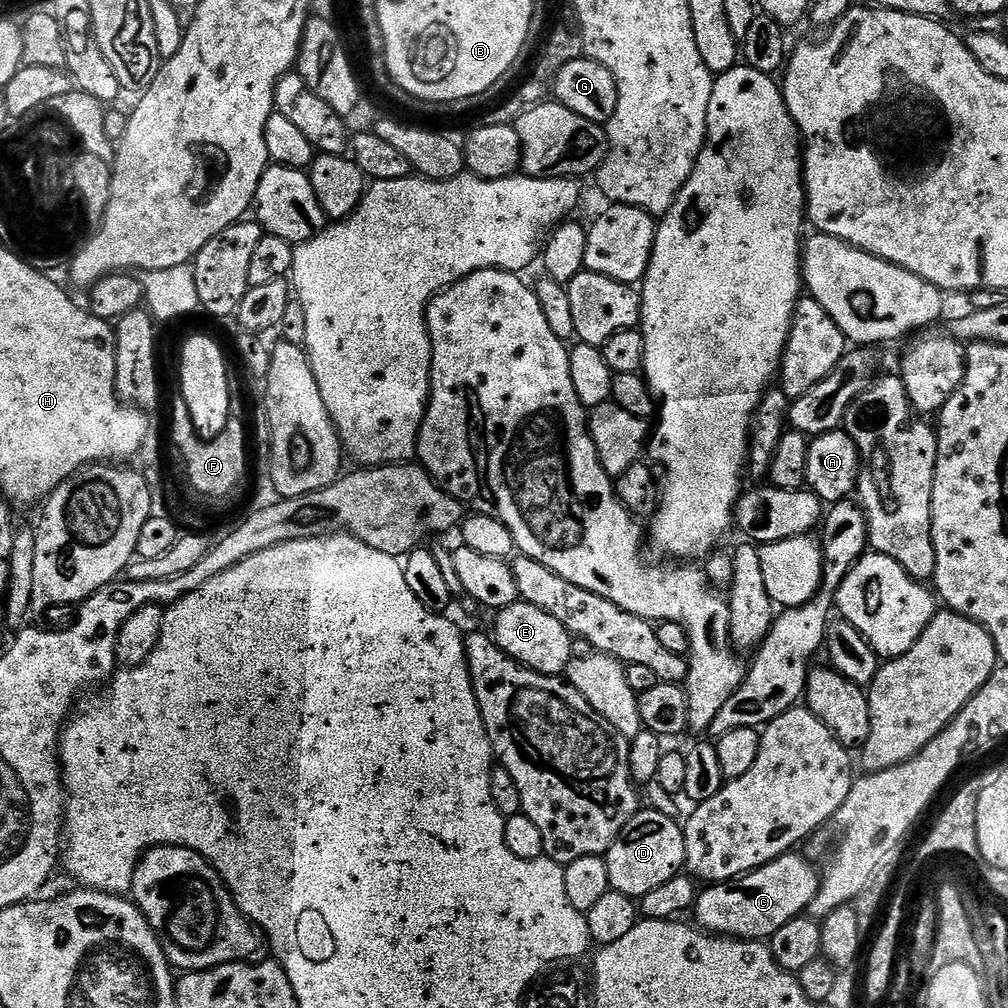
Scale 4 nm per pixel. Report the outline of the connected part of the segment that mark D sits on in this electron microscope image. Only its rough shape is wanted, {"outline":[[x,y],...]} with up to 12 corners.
{"outline":[[633,814],[606,854],[611,891],[633,898],[681,875],[684,829]]}

